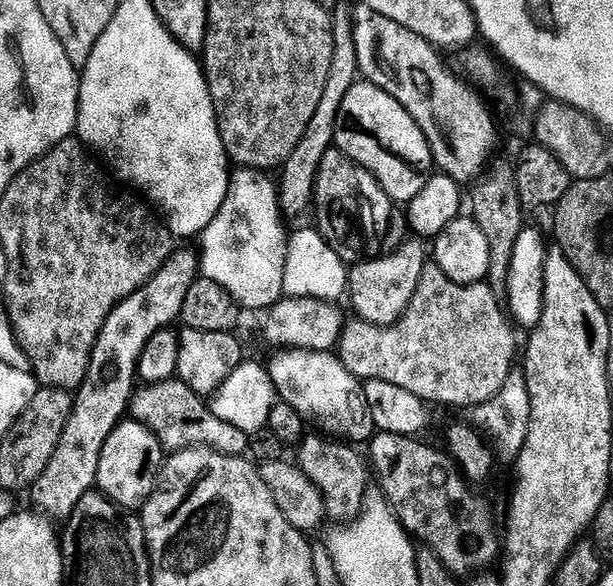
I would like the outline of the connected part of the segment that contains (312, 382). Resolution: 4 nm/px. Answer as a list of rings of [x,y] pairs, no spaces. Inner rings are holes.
[[[278,350],[268,360],[270,377],[278,389],[281,403],[292,406],[307,422],[315,420],[331,428],[339,441],[362,446],[376,432],[376,424],[366,420],[366,400],[362,397],[363,385],[353,376],[337,355],[329,352],[308,352],[305,350]],[[362,387],[362,388],[361,388]]]

